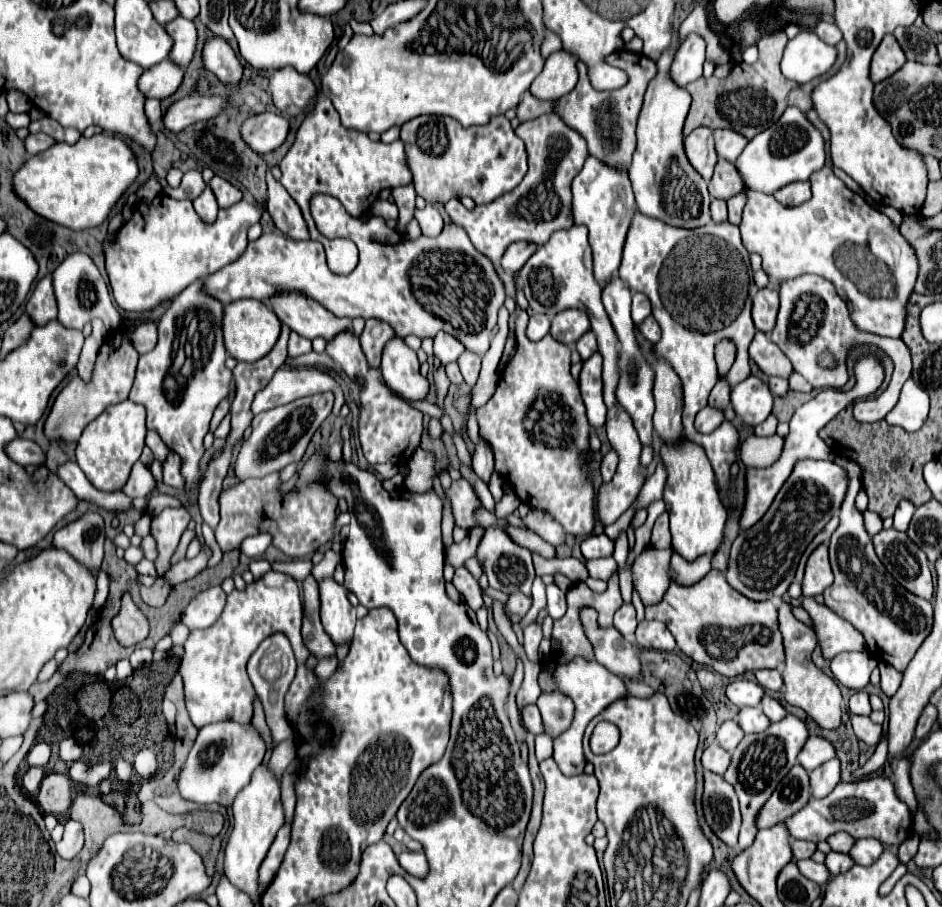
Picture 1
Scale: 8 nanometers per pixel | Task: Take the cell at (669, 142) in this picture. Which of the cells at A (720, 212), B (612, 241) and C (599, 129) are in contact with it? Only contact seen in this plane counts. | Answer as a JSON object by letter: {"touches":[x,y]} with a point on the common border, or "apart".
{"A":{"touches":[709,210]},"B":{"touches":[631,187]},"C":{"touches":[639,113]}}

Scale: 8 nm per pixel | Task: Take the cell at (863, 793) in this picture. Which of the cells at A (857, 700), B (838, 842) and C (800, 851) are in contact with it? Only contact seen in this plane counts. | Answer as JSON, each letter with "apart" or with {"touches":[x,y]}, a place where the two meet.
{"A":"apart","B":{"touches":[842,831]},"C":{"touches":[804,840]}}

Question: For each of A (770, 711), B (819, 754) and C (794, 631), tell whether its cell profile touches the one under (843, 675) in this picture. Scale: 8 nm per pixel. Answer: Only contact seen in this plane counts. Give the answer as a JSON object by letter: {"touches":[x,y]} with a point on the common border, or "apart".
{"A":"apart","B":"apart","C":{"touches":[832,676]}}

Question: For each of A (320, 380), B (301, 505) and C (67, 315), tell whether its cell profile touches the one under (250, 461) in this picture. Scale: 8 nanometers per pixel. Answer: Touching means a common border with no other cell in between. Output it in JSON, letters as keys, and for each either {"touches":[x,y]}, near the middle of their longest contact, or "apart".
{"A":{"touches":[300,398]},"B":{"touches":[256,477]},"C":"apart"}

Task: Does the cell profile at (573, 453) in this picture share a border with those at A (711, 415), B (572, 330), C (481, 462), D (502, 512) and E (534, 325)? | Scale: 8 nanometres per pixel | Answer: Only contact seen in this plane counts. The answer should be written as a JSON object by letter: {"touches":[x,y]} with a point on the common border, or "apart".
{"A":"apart","B":{"touches":[559,341]},"C":{"touches":[491,448]},"D":{"touches":[516,496]},"E":{"touches":[527,336]}}

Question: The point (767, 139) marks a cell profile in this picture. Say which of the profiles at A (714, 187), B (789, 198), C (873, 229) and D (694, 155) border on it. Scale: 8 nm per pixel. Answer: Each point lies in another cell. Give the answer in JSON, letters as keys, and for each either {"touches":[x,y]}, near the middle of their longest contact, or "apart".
{"A":{"touches":[735,168]},"B":{"touches":[789,183]},"C":{"touches":[758,191]},"D":{"touches":[713,145]}}

